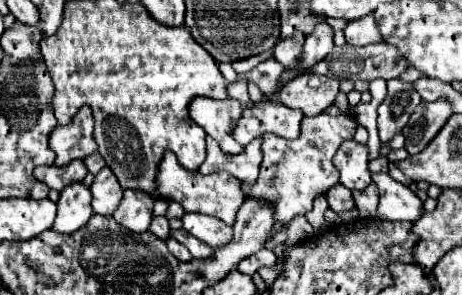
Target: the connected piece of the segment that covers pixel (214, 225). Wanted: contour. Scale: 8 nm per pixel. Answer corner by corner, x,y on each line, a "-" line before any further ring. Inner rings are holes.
186,213
182,217
184,229
194,235
196,239
204,241
212,249
224,247
232,241
232,227
226,227
220,219
214,219
212,215
198,215
198,213

